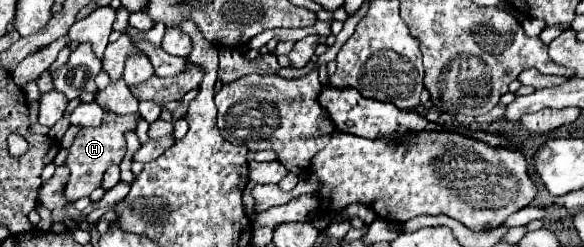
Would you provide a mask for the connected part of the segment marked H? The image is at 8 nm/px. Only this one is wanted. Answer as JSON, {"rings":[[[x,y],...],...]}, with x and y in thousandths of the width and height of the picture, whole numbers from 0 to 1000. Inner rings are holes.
{"rings":[[[180,449],[176,498],[170,514],[139,522],[132,538],[122,595],[115,603],[118,628],[115,628],[115,652],[111,652],[111,676],[118,676],[118,692],[122,692],[118,733],[115,733],[111,765],[108,765],[108,789],[115,806],[115,838],[122,838],[139,798],[152,798],[159,765],[173,757],[173,725],[176,725],[176,700],[183,692],[183,676],[187,668],[204,668],[211,628],[214,628],[214,538],[231,530],[231,514],[235,514],[235,498],[241,482],[245,474],[238,457],[200,466],[193,449]]]}

